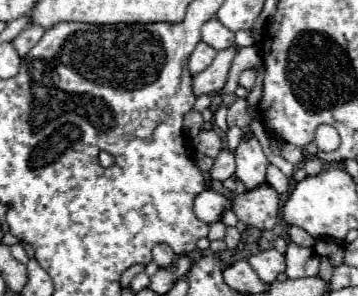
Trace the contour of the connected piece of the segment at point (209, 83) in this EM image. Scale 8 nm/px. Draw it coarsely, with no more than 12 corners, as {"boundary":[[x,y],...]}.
{"boundary":[[235,46],[219,50],[205,72],[193,76],[193,92],[223,90],[237,54]]}

